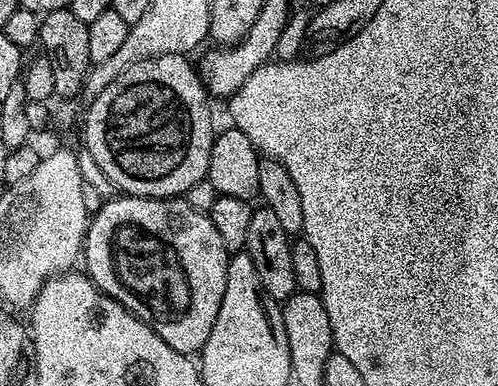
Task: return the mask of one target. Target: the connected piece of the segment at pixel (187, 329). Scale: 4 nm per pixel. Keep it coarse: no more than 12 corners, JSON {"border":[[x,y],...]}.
{"border":[[183,197],[90,216],[87,278],[188,357],[229,253]]}

